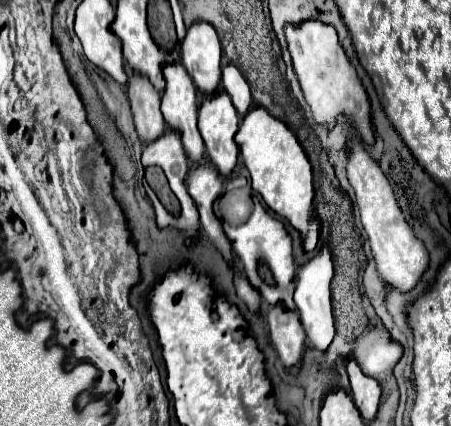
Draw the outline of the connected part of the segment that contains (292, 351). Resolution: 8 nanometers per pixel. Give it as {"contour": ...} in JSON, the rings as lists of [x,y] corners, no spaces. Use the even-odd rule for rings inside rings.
{"contour":[[[277,305],[269,309],[267,323],[273,347],[277,349],[281,363],[285,367],[297,365],[305,351],[305,331],[301,327],[297,313]]]}

